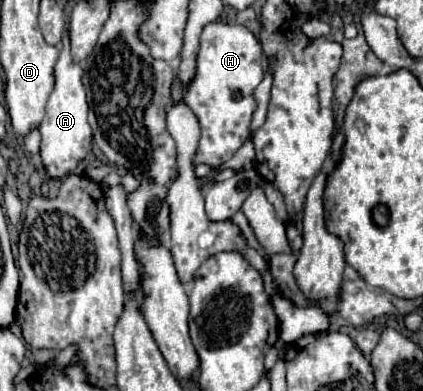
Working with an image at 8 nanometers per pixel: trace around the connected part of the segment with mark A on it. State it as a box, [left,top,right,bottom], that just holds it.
[39,38,93,178]

